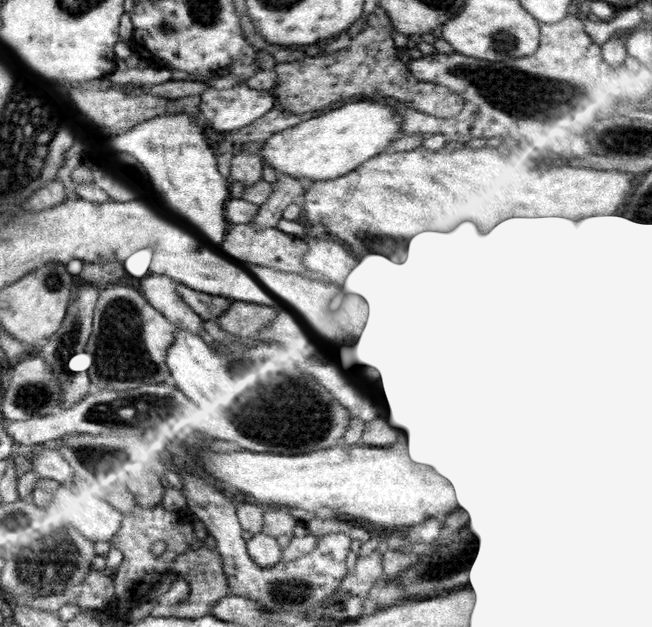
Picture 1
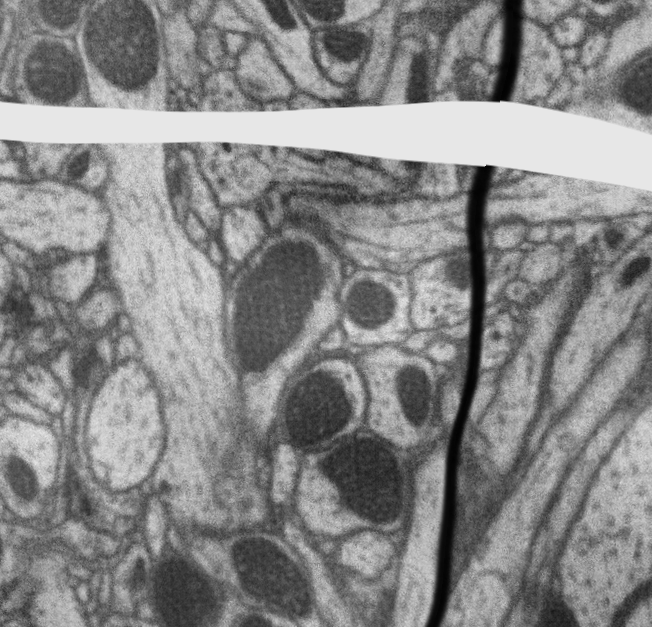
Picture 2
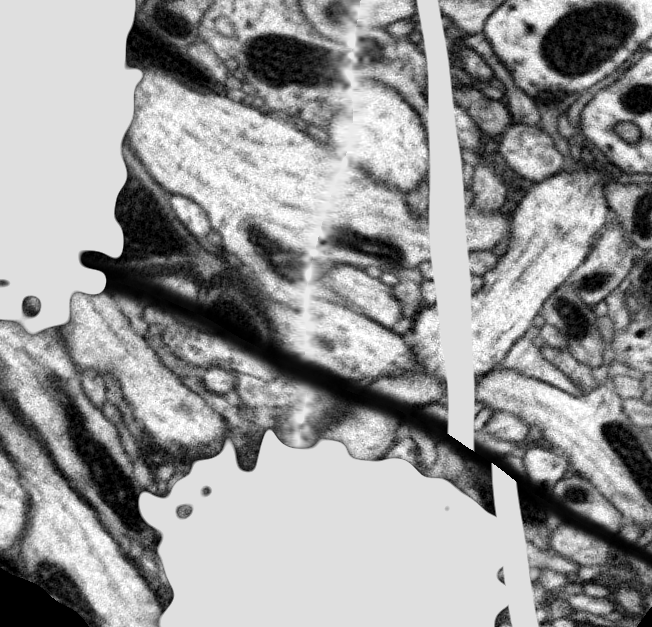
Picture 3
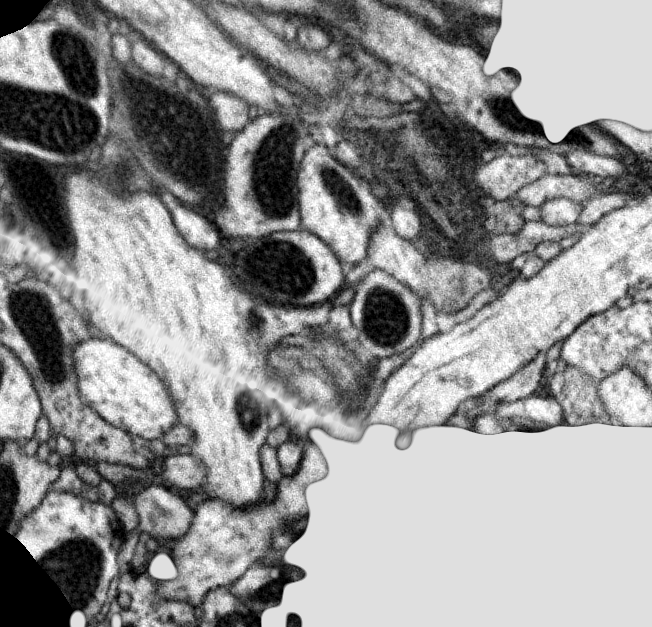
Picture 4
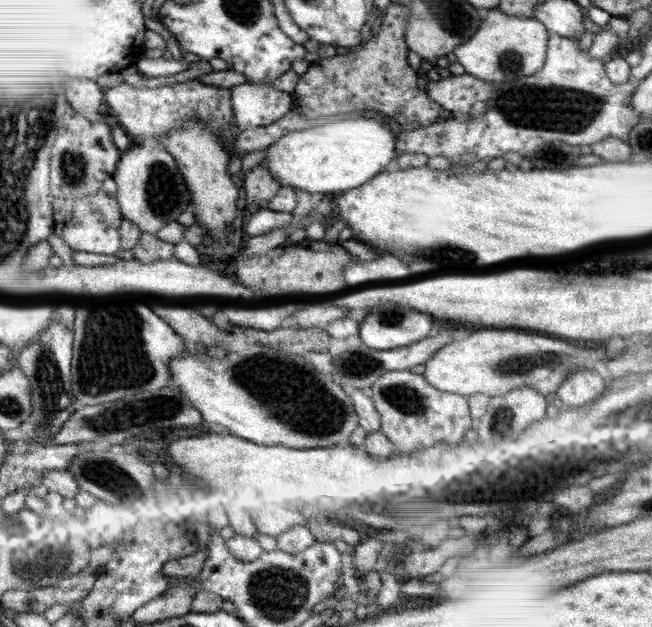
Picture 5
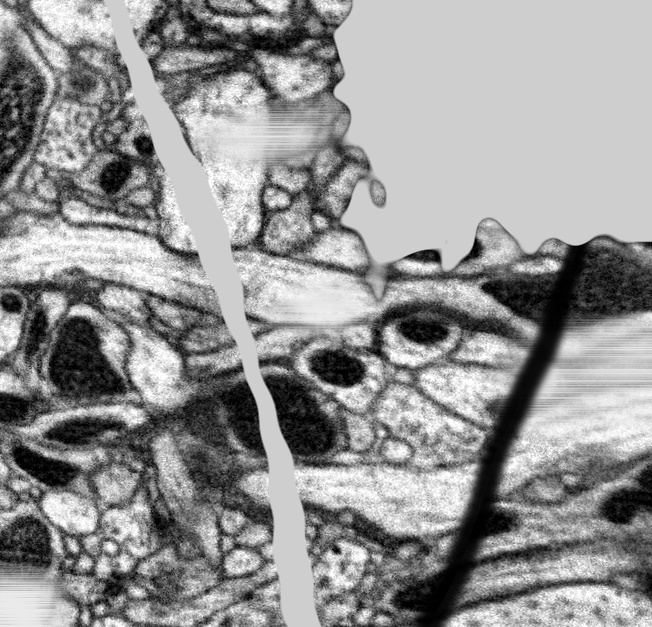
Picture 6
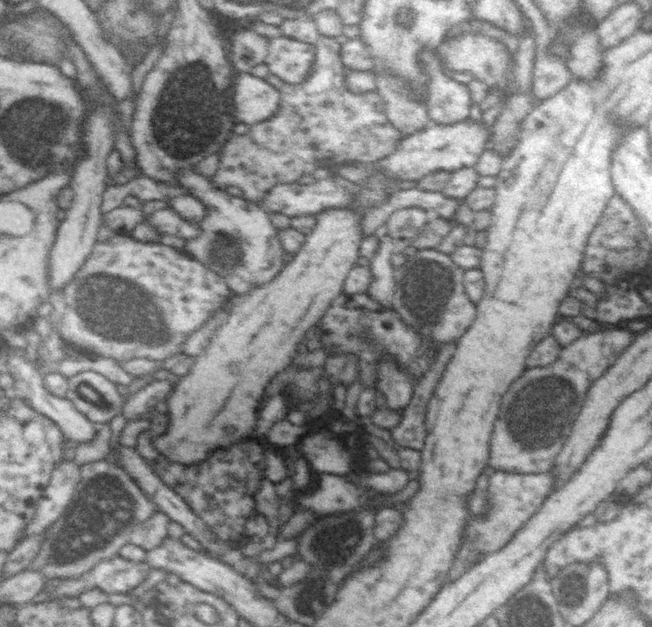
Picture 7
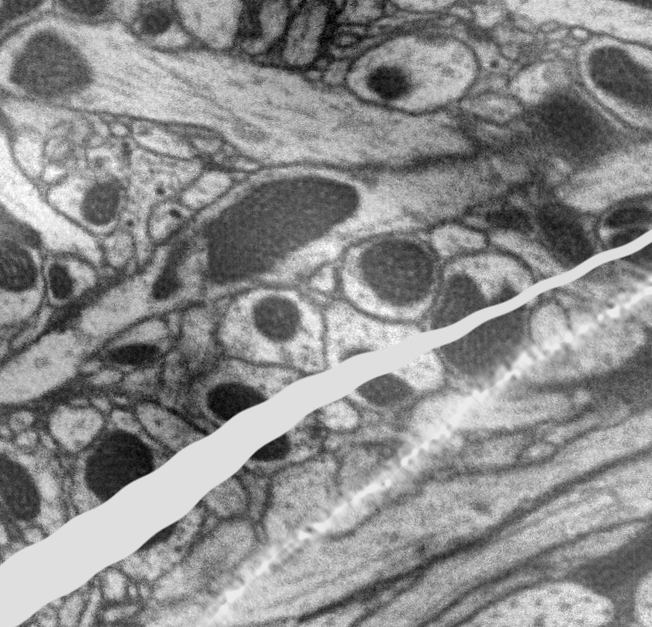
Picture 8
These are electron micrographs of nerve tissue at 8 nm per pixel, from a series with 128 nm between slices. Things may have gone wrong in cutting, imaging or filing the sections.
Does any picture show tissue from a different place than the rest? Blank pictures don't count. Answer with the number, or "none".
7

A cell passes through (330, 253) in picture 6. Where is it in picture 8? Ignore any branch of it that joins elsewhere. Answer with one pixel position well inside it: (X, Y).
(207, 188)

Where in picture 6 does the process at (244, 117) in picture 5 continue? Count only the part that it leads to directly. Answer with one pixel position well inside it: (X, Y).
(296, 78)

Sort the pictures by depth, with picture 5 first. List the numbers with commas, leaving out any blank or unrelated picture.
5, 1, 6, 3, 4, 2, 8

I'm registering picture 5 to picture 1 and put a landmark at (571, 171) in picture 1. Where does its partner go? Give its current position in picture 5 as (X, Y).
(602, 170)

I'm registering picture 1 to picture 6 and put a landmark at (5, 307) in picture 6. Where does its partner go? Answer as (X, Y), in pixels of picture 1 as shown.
(47, 290)

